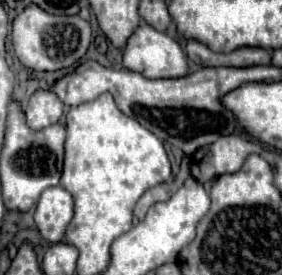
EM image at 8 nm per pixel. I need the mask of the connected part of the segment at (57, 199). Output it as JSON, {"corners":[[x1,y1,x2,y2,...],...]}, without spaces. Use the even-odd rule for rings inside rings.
{"corners":[[54,186,42,192,38,200,34,220,48,242,62,242,70,220,74,218,74,198,62,186]]}

